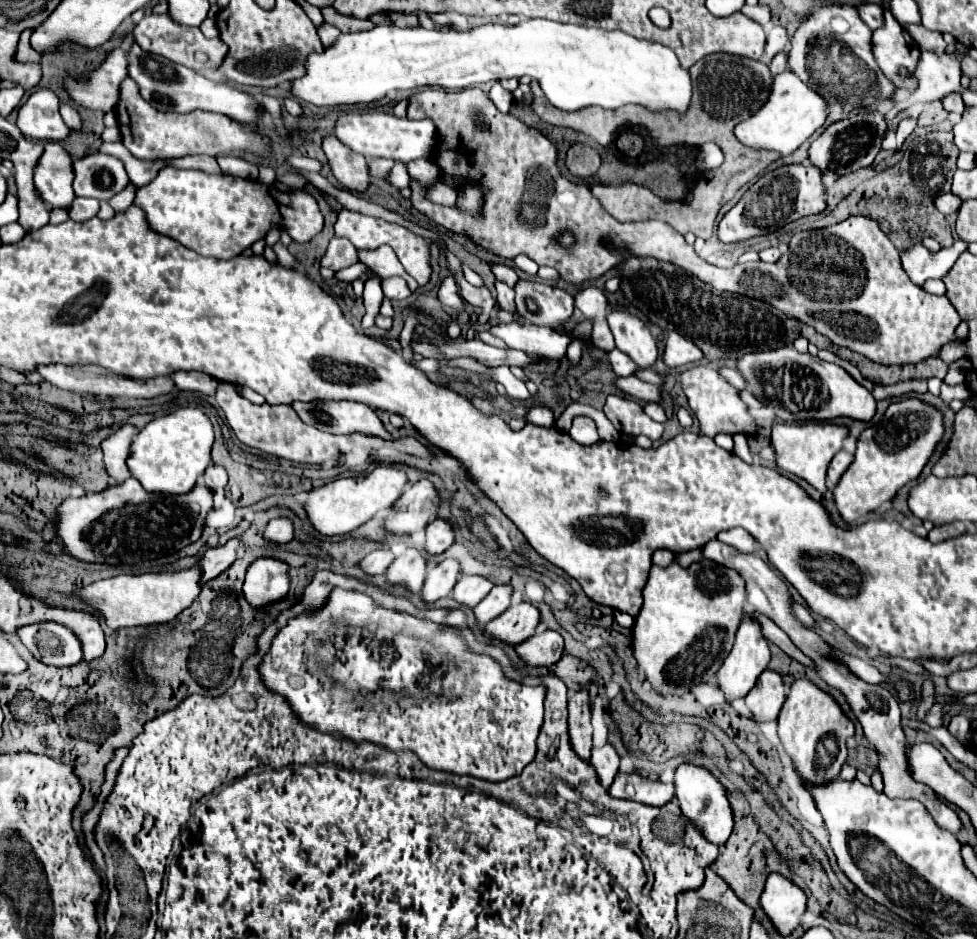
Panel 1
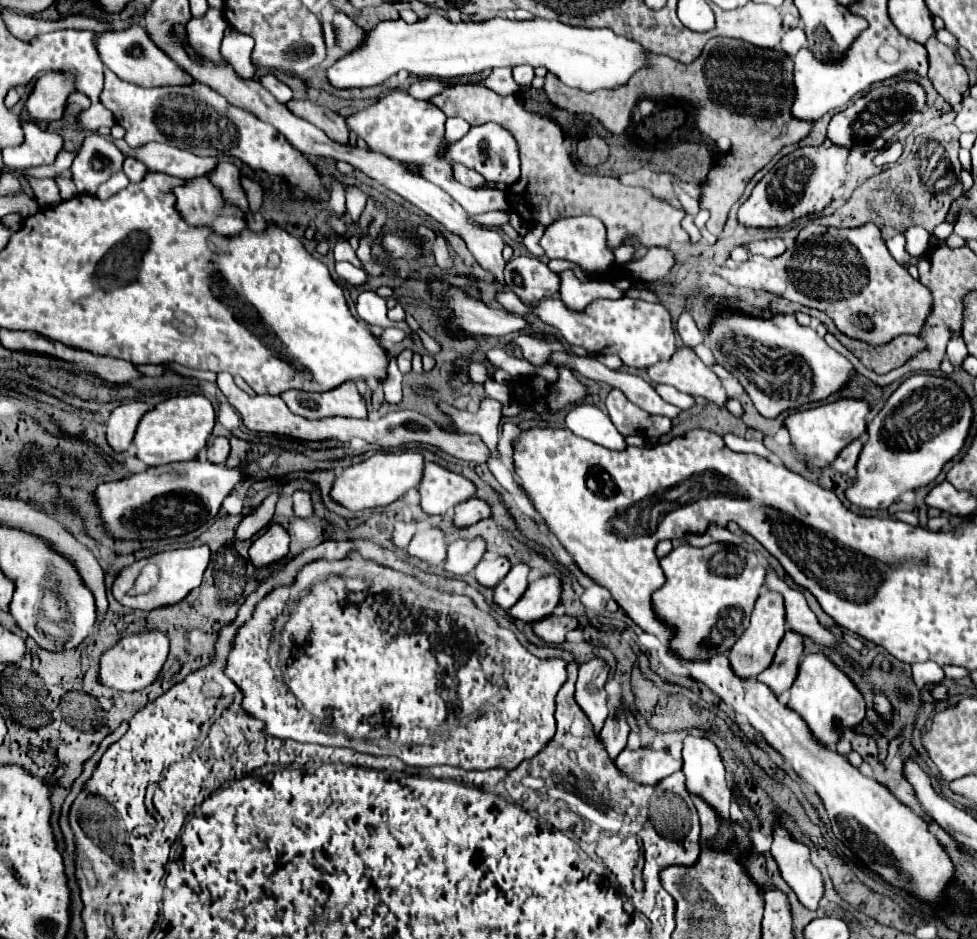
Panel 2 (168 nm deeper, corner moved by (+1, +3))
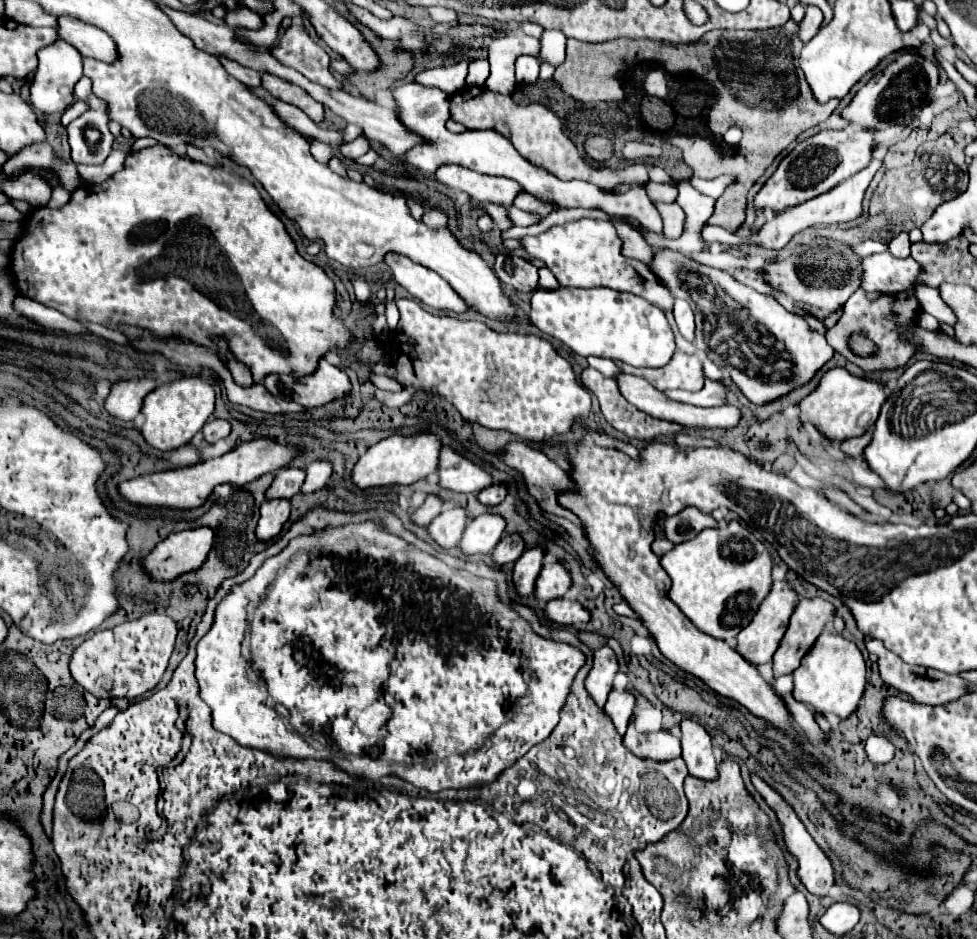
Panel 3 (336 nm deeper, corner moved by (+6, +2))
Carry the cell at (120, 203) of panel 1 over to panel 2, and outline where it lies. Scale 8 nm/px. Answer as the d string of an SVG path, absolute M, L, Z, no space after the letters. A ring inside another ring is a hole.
M126 156L123 162L123 171L129 177L131 183L136 183L141 181L147 172L147 167L141 161Z

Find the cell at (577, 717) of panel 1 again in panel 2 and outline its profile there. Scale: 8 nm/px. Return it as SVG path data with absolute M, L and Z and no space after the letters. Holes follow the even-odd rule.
M599 657L583 663L577 677L575 699L585 711L585 715L591 719L595 731L601 731L603 721L609 713L607 693L605 693L607 677L609 677L609 665Z

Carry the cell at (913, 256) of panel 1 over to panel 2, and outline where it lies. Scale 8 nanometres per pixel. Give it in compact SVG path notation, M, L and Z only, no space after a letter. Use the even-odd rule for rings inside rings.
M895 235L893 239L885 241L885 245L887 245L889 253L893 255L893 259L895 259L899 265L903 265L903 263L913 263L913 265L917 265L917 263L919 263L917 257L907 255L907 251L905 251L905 237L903 237L903 235Z

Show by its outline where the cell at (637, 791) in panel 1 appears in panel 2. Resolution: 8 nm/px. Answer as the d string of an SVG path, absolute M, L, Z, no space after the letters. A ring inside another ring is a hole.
M625 747L615 763L627 777L643 785L653 785L681 769L681 759L673 759L665 749L655 751L651 747Z

